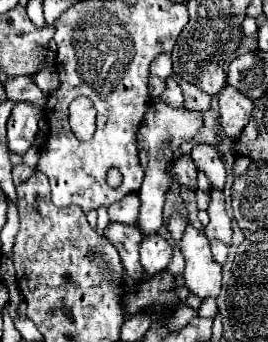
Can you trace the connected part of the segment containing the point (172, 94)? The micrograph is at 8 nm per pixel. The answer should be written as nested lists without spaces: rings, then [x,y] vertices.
[[[171,77],[166,79],[165,91],[159,96],[159,100],[164,101],[171,107],[181,107],[184,97],[180,86]]]

